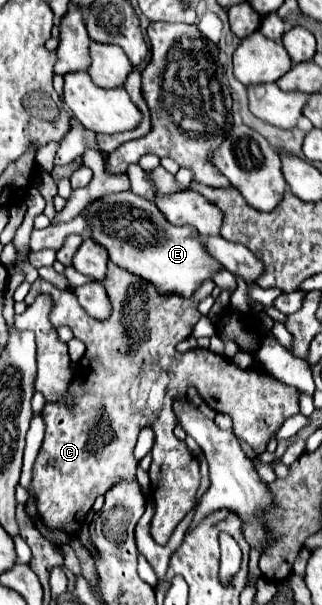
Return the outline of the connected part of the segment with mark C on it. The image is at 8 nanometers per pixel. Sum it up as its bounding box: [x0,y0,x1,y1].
[24,261,300,545]

